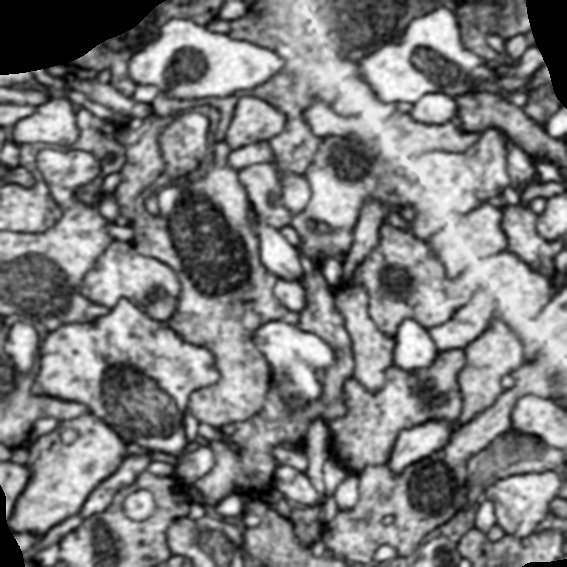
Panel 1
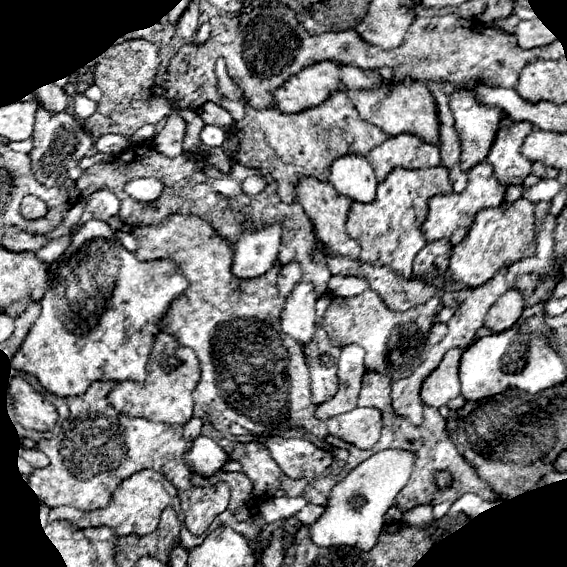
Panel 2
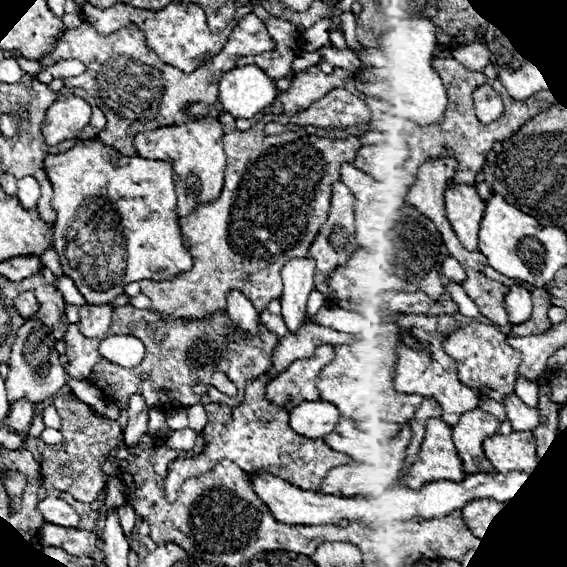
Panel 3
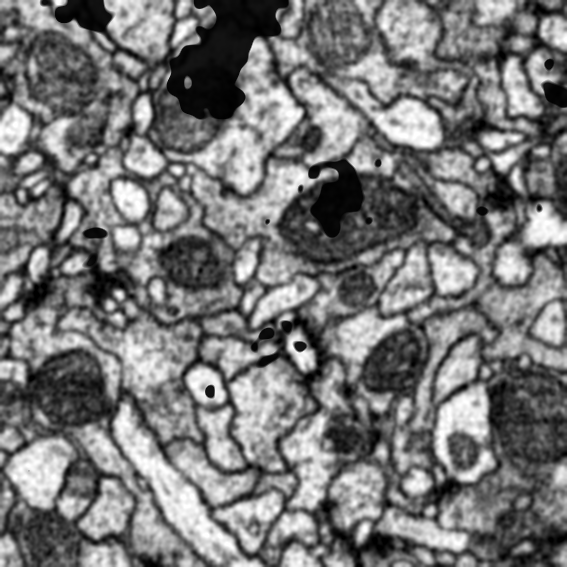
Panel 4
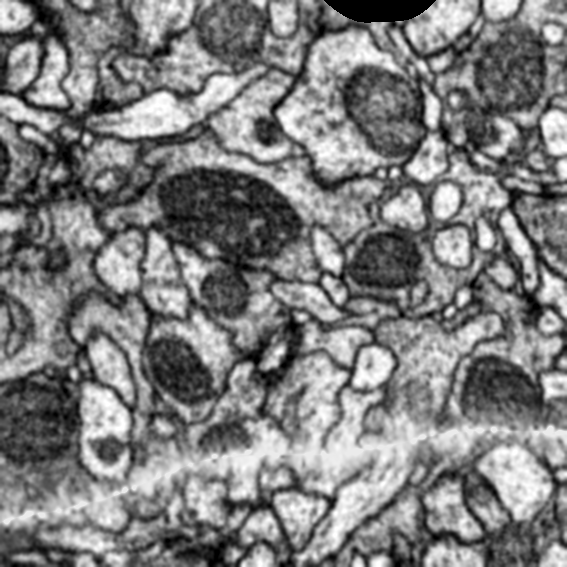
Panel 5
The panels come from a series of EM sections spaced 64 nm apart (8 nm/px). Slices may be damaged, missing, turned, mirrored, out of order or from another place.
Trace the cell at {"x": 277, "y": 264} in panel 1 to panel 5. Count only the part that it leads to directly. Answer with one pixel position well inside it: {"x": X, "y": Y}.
{"x": 306, "y": 297}

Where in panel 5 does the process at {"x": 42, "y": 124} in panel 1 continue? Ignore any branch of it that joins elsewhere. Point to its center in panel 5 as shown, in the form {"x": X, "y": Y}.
{"x": 45, "y": 90}

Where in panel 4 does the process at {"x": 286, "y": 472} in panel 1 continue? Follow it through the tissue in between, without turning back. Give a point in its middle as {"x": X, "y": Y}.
{"x": 77, "y": 263}

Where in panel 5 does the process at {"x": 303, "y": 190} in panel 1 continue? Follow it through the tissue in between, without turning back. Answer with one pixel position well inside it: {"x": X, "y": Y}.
{"x": 161, "y": 291}

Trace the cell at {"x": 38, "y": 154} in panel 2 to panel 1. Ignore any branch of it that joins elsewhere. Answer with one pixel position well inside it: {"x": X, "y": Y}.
{"x": 213, "y": 544}

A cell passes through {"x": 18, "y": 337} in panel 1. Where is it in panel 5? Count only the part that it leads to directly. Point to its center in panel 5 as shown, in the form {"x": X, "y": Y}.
{"x": 232, "y": 33}

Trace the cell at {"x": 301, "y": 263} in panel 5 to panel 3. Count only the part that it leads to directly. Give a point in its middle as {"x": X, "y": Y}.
{"x": 275, "y": 199}

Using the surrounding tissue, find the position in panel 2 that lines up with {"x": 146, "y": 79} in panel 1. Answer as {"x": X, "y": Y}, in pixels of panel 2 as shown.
{"x": 314, "y": 521}

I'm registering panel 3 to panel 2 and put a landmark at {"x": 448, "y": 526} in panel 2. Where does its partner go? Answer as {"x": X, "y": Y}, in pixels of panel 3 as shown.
{"x": 498, "y": 56}

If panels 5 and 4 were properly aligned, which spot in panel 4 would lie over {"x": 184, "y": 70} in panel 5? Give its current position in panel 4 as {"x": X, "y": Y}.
{"x": 387, "y": 76}

